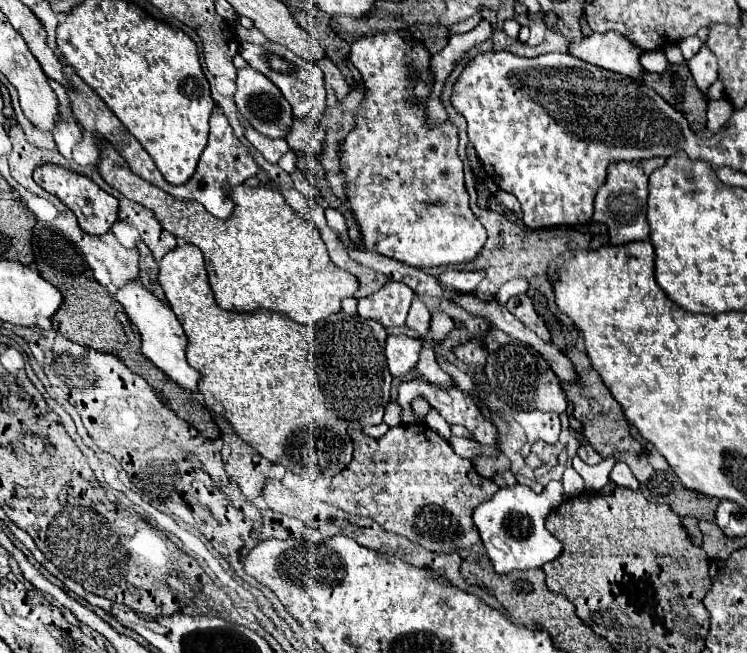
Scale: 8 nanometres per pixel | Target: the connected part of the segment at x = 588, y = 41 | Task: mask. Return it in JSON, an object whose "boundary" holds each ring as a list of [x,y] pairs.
{"boundary":[[[616,31],[590,33],[580,41],[572,41],[568,45],[568,53],[586,63],[626,77],[638,79],[640,75],[644,75],[642,67],[638,67],[642,49],[634,47],[634,43],[624,39],[624,35],[618,35]]]}

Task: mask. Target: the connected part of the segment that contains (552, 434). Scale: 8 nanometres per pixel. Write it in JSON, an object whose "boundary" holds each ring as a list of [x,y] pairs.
{"boundary":[[[512,411],[512,419],[516,419],[526,435],[528,443],[542,439],[546,443],[556,443],[560,435],[560,419],[556,413],[544,413],[544,411]]]}

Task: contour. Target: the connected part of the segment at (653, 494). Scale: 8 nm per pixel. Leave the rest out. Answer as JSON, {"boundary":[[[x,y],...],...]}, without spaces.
{"boundary":[[[672,471],[654,473],[646,483],[640,485],[642,495],[654,503],[668,503],[672,511],[680,517],[696,517],[714,521],[714,511],[718,507],[718,499],[706,497],[702,493],[694,493],[686,489],[680,479]]]}

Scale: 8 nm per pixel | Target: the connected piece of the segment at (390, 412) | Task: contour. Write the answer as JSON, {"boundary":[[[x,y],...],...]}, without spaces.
{"boundary":[[[390,401],[384,410],[383,422],[388,423],[389,427],[401,424],[401,407],[393,401]]]}

